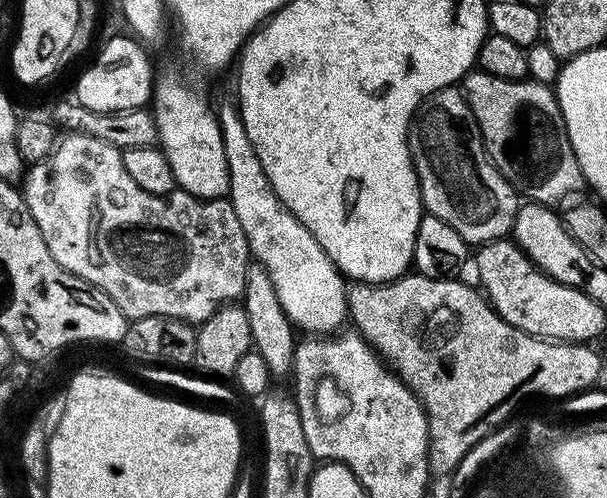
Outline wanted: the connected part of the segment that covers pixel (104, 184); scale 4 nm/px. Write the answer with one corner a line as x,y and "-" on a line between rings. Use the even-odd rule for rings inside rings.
80,131
61,134
56,146
52,148
51,155
47,159
43,159
41,163
33,163
27,168
22,179
23,183
24,200
50,249
50,253
54,257
54,261
58,261
58,265
62,265
62,269
82,277
90,285
105,291
114,301
114,305
118,305
118,309
122,309
122,313
128,320
157,315
158,317
185,319
188,323
199,325
211,317
219,307
231,304
243,296
250,264
248,238
242,229
242,221
238,221
238,216
234,213
234,209
227,198
198,199
194,195
189,195
187,191
179,189
173,191
171,195
146,193
146,189
139,187
130,178
130,173
126,173
124,156
119,147
110,145
106,141
100,141
98,137
84,135

